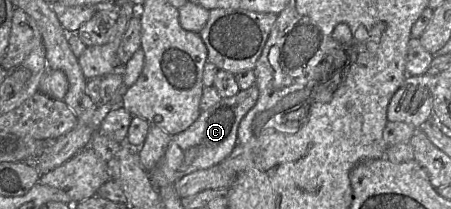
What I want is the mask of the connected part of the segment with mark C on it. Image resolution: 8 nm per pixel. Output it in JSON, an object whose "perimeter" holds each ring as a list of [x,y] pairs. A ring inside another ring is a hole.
{"perimeter":[[[254,84],[246,90],[240,90],[233,97],[222,98],[213,107],[202,111],[188,129],[172,136],[162,160],[148,174],[152,185],[157,189],[175,184],[187,174],[208,169],[225,160],[238,144],[238,128],[241,120],[255,106],[258,97],[258,87]]]}

